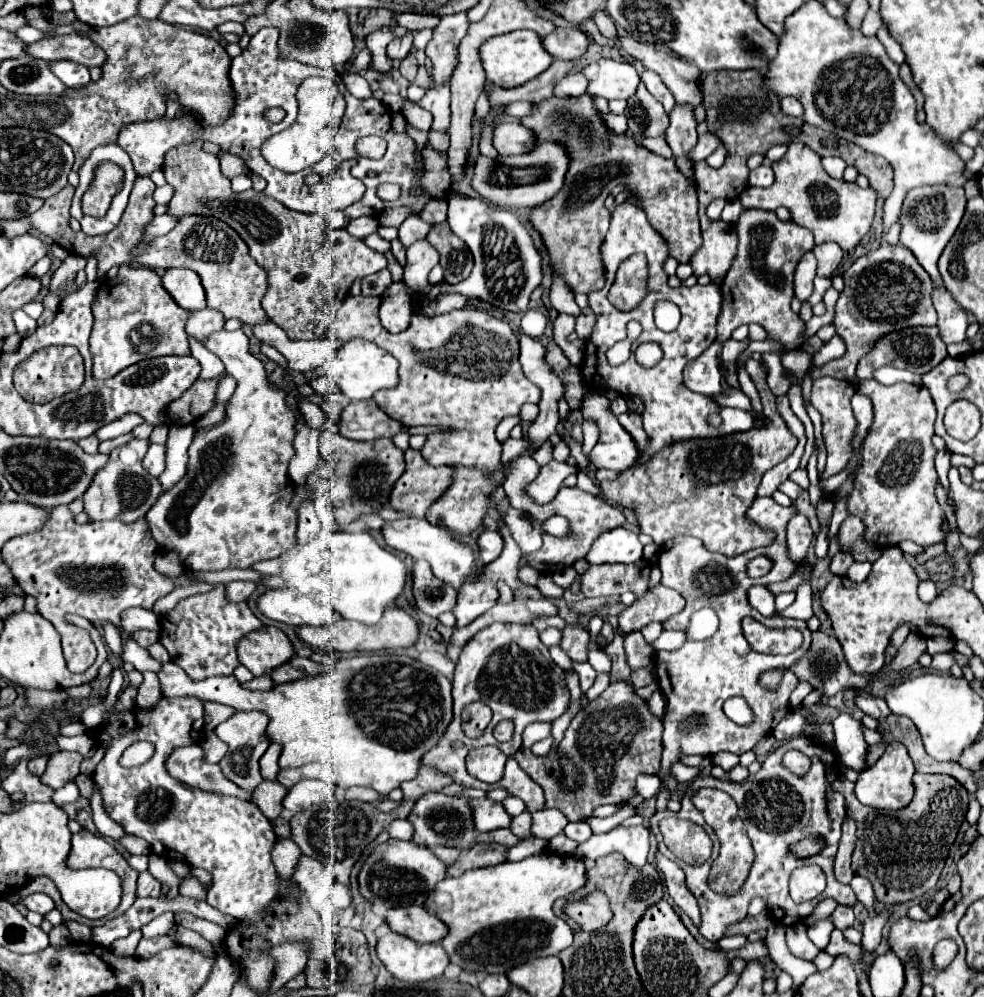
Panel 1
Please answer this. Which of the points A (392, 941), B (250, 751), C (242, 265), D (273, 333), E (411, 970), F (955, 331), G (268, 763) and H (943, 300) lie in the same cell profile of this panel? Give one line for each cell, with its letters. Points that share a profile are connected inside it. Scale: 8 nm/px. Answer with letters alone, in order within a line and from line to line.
A E
B
C
D
F H
G

